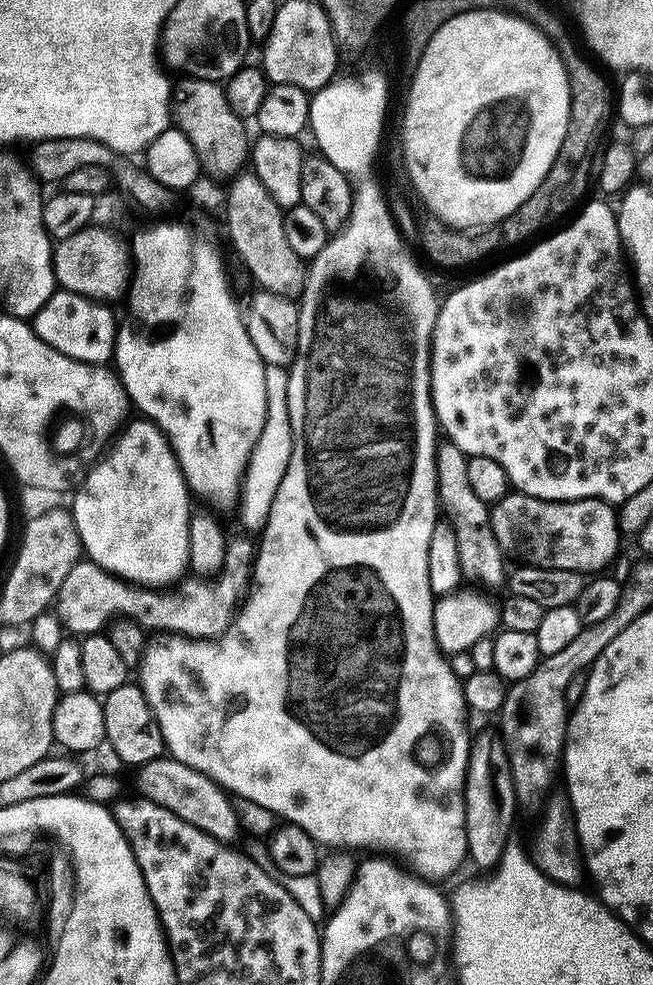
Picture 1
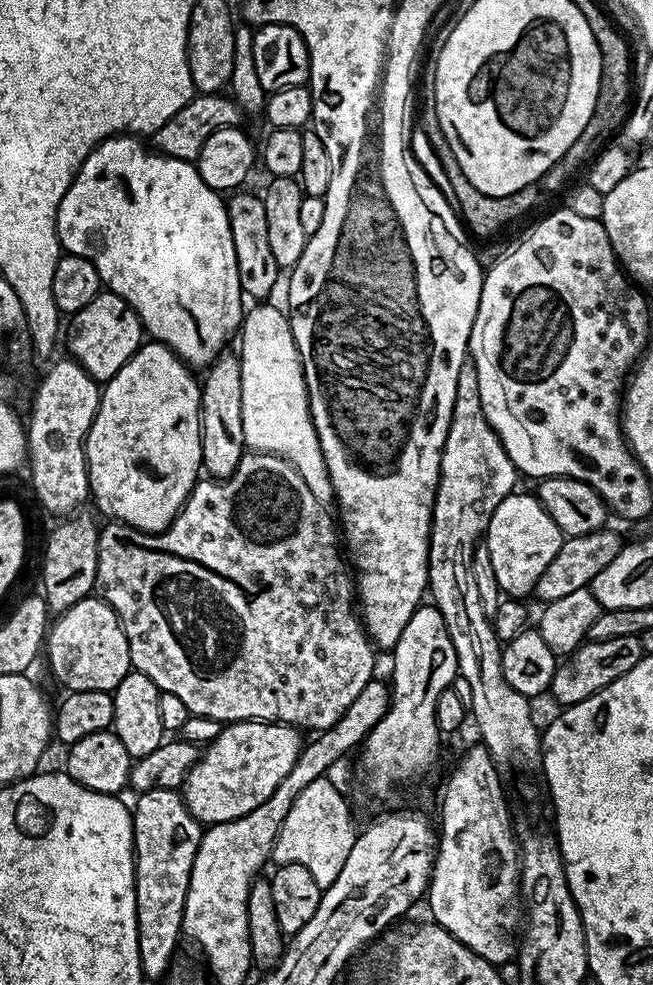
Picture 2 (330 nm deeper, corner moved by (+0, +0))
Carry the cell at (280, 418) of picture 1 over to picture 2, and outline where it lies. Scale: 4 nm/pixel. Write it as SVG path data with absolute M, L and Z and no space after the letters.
M272 302L253 303L244 313L238 333L244 446L290 462L290 466L302 474L306 486L314 490L318 502L328 506L333 503L334 489L314 430L298 346L294 342L287 311L268 303Z

